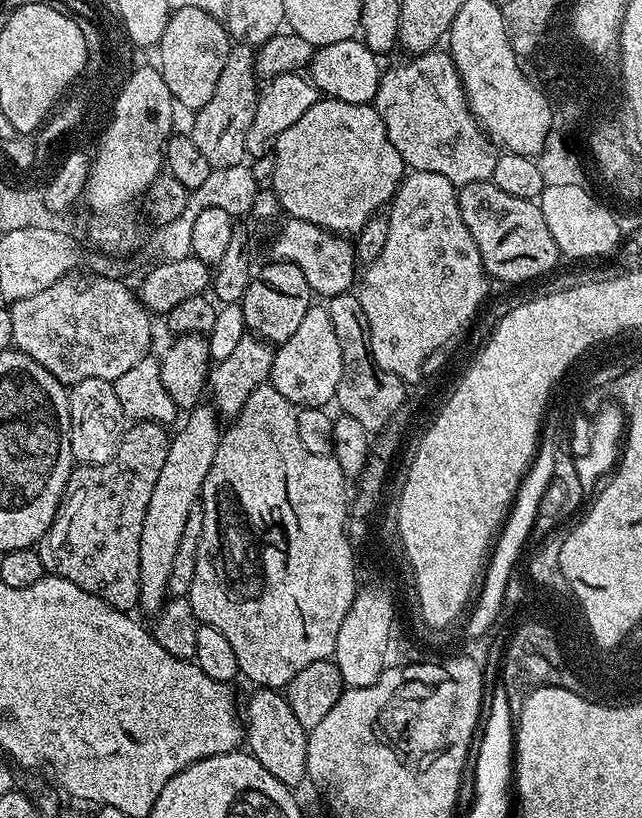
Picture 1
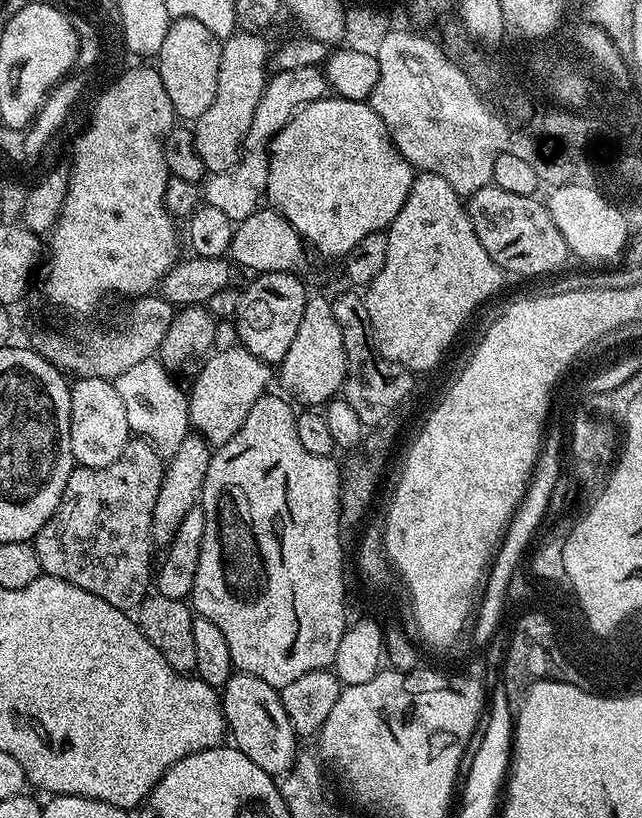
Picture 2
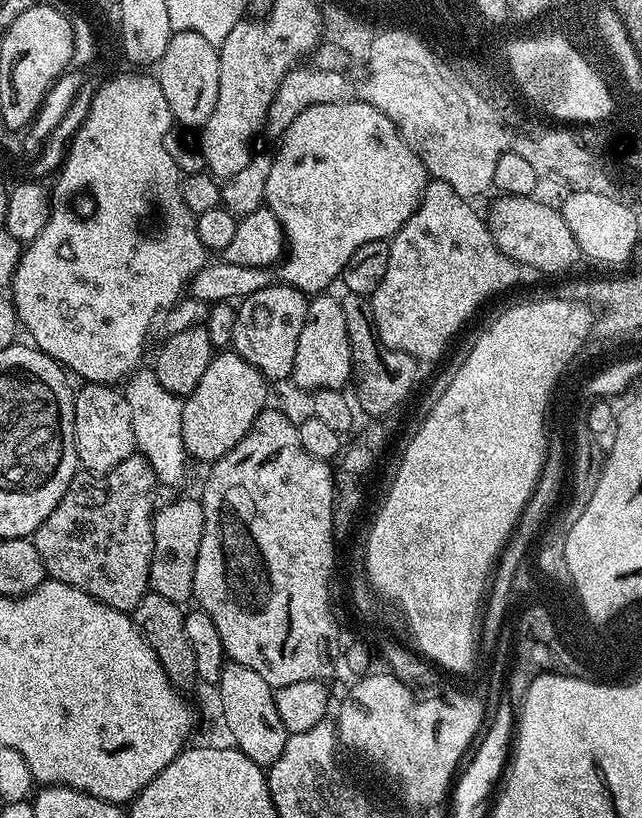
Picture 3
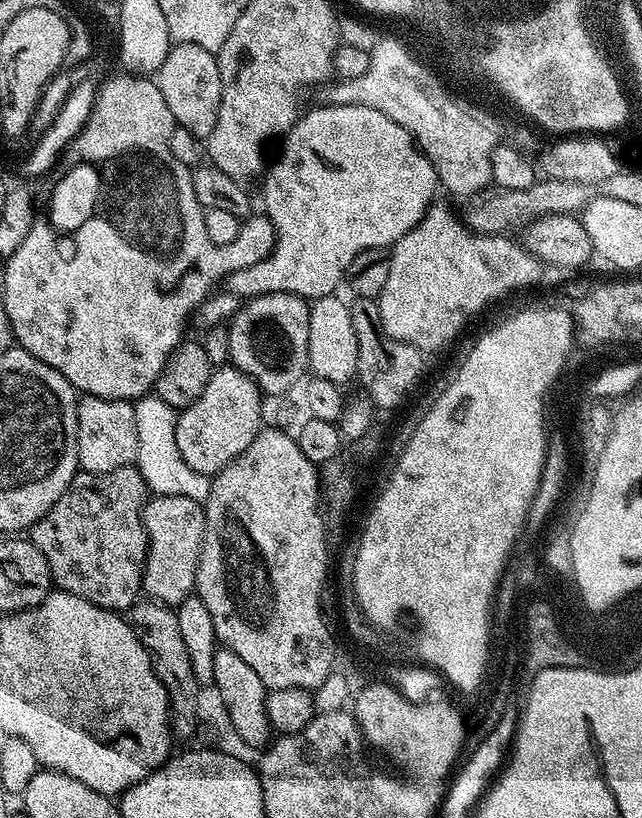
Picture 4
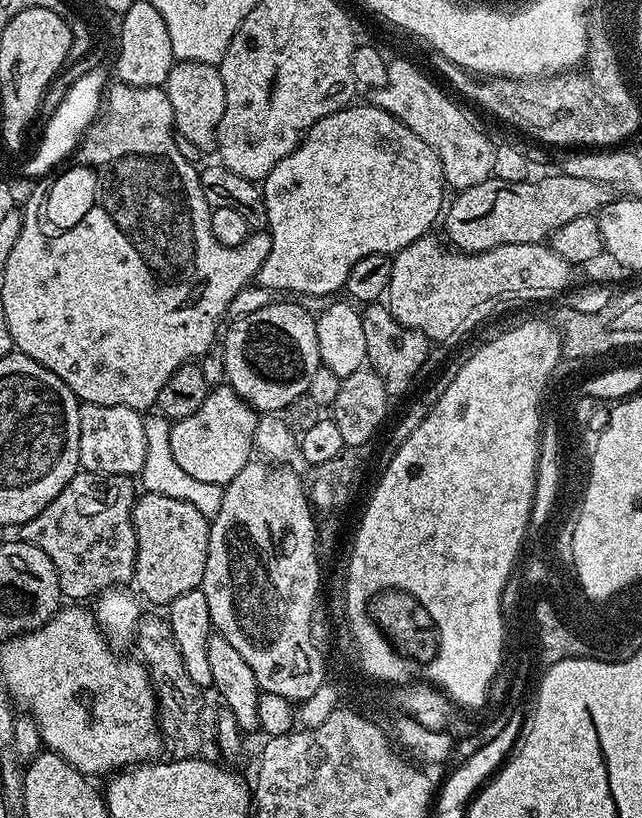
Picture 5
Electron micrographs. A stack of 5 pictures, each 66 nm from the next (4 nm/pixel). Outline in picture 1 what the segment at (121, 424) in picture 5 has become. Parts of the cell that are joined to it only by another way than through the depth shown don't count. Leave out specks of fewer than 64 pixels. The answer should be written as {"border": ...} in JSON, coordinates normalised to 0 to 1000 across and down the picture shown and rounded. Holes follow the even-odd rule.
{"border":[[[134,462],[128,467],[111,471],[106,480],[106,500],[109,501],[109,550],[114,564],[125,570],[171,565],[171,560],[178,560],[187,544],[190,532],[187,517],[195,517],[196,513],[184,482],[179,480],[179,468],[159,462]]]}

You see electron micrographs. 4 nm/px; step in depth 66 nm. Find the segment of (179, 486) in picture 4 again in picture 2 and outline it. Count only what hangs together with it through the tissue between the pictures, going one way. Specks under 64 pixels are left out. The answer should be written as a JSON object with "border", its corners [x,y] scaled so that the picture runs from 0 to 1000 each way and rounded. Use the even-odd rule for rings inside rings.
{"border":[[[237,436],[224,439],[215,449],[193,455],[178,466],[195,495],[204,529],[231,538],[252,560],[268,557],[296,532],[298,524],[293,483],[273,472],[265,460],[263,451],[245,436]]]}

